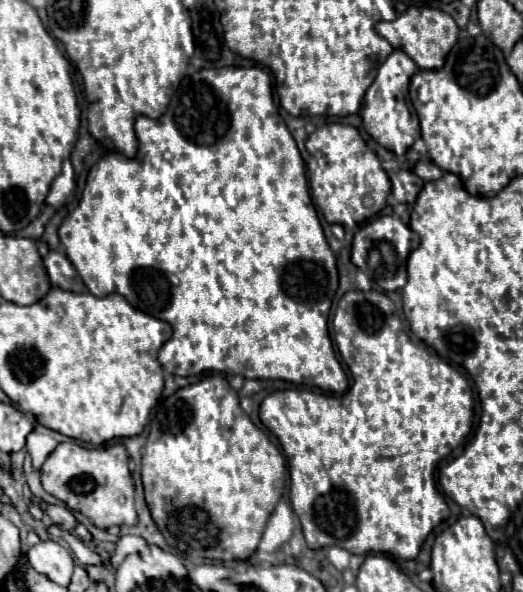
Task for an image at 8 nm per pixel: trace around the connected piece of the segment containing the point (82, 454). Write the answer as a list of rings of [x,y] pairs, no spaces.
[[[77,441],[59,443],[41,467],[41,485],[69,509],[91,519],[99,529],[113,525],[135,525],[137,513],[133,507],[133,481],[127,463],[129,455],[123,443],[91,449],[77,445]]]

